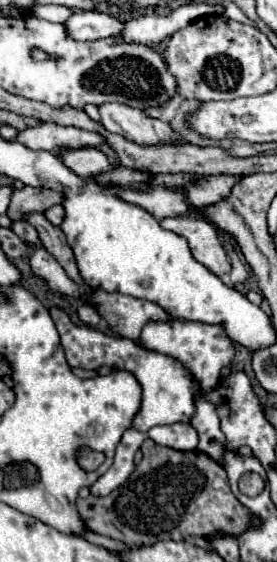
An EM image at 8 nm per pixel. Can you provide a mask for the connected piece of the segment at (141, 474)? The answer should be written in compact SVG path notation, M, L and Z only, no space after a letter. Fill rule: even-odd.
M145 439L141 445L143 461L135 467L131 477L121 487L105 497L85 497L77 499L77 511L83 519L85 527L93 533L107 535L111 539L117 539L125 545L147 545L155 543L159 539L175 539L183 541L193 535L211 537L215 533L227 533L227 535L241 535L247 527L257 525L257 517L253 517L231 493L227 473L225 469L215 463L211 457L207 457L201 451L177 451L171 447L163 447L153 443L151 439Z

